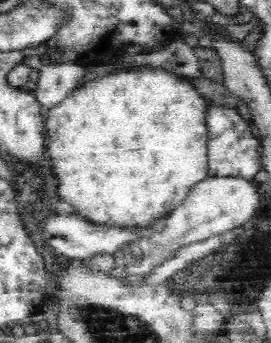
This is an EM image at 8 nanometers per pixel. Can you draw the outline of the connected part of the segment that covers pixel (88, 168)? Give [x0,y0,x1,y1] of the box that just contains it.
[45,66,208,226]

